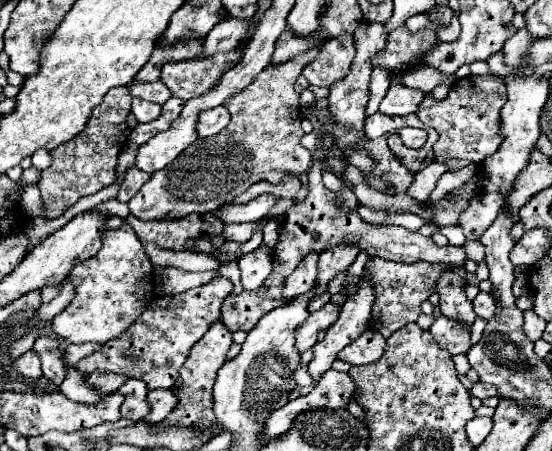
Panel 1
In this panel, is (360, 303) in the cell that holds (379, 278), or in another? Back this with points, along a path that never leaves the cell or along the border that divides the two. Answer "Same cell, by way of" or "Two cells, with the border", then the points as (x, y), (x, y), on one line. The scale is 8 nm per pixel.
Two cells, with the border (365, 274), (367, 274), (367, 280), (373, 287), (373, 303), (369, 328)

